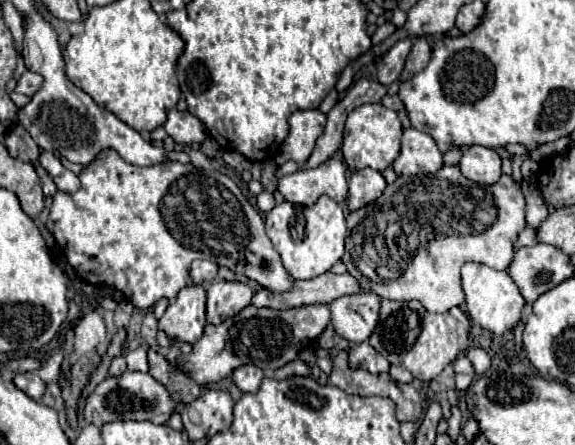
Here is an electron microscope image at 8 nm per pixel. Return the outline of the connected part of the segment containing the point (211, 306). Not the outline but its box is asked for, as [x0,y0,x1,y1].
[207,281,253,325]

